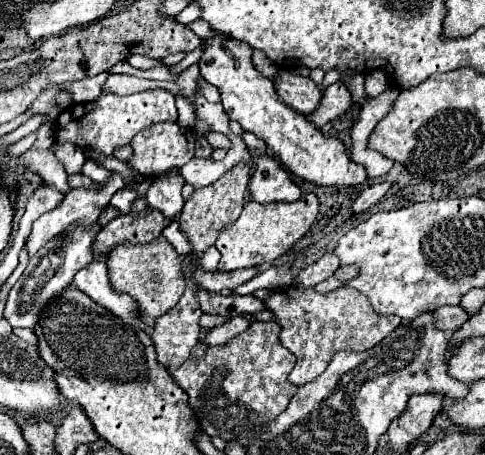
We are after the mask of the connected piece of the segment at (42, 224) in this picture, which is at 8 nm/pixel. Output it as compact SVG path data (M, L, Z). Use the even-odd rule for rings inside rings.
M113 173L111 179L109 179L107 183L103 183L103 189L101 189L101 191L89 191L89 189L83 189L83 187L81 187L81 189L73 189L71 193L67 193L65 199L63 199L63 203L61 203L57 209L53 209L53 211L41 215L41 217L33 223L33 229L31 229L31 233L29 233L29 237L27 237L27 243L25 243L25 249L27 249L27 253L29 253L29 259L31 259L43 245L47 245L51 239L61 237L71 225L79 225L79 227L83 227L83 229L89 229L89 227L97 225L99 213L103 211L105 205L109 205L111 195L113 195L117 189L121 189L121 187L123 187L121 175L119 175L119 173Z

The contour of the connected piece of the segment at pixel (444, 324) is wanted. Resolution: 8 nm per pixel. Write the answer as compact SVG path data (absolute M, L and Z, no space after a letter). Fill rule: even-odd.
M445 305L433 311L433 315L437 317L437 325L441 325L441 329L445 331L455 331L469 317L469 313L461 305Z

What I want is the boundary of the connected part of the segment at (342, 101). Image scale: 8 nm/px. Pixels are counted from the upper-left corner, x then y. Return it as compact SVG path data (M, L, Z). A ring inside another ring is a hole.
M337 81L325 89L321 109L315 115L309 115L309 121L313 121L317 128L323 127L329 121L337 119L341 113L345 113L345 109L349 109L351 105L353 105L351 91L343 81Z

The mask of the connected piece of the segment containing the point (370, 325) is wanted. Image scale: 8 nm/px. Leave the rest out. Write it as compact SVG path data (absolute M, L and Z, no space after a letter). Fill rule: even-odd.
M291 285L275 291L265 305L275 313L277 323L283 327L281 343L297 357L297 365L289 377L295 385L305 385L317 379L337 351L367 351L401 325L401 317L397 315L377 315L369 305L369 299L353 287L339 287L319 295L313 289L297 289Z

